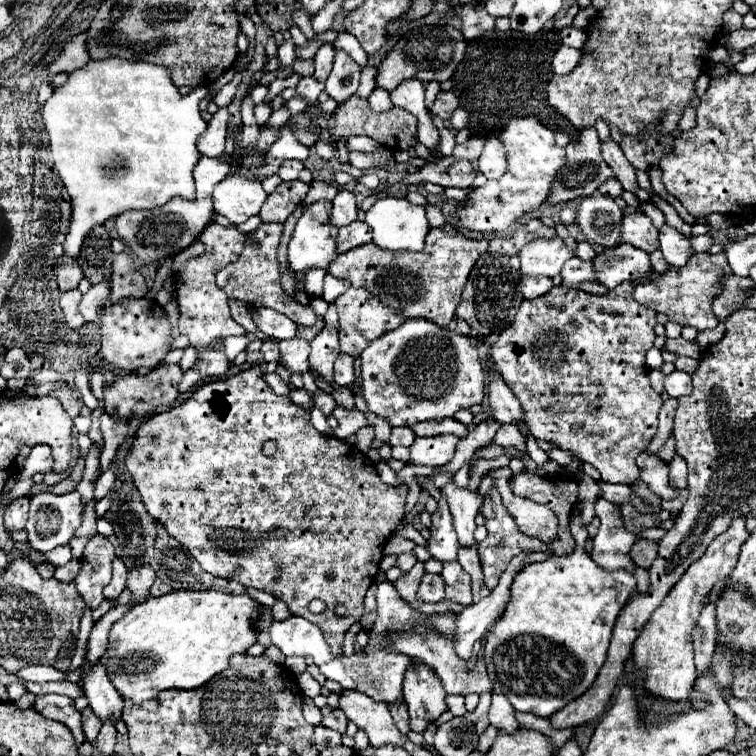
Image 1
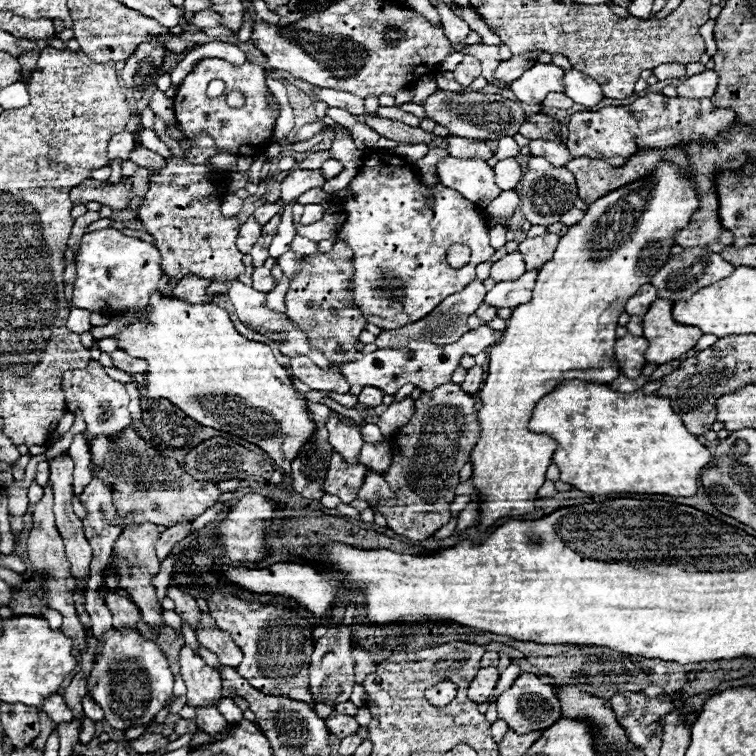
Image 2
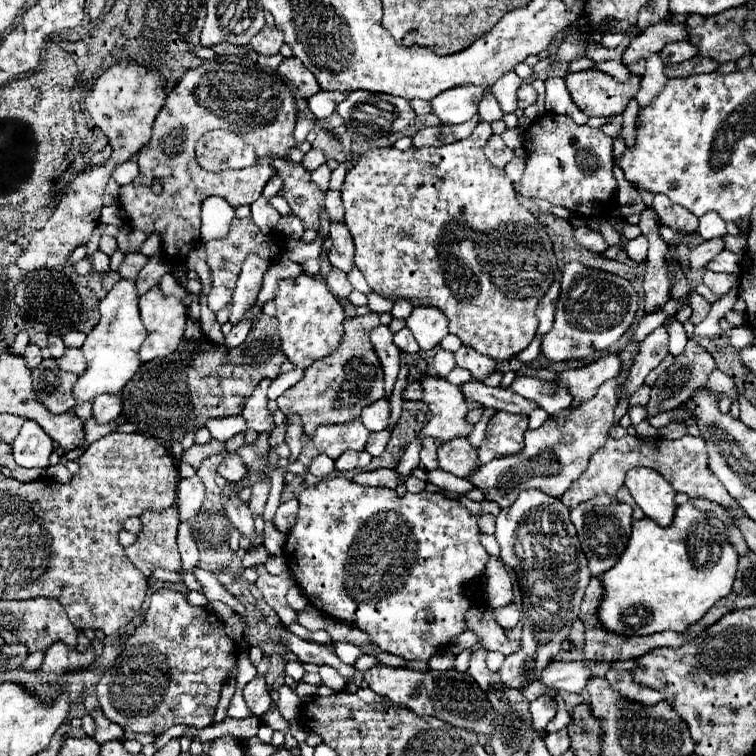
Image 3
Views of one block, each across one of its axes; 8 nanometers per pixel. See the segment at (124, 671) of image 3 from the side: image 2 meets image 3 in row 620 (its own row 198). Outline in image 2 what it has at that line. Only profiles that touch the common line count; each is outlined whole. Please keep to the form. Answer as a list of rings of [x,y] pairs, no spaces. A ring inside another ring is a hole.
[[[200,134],[198,138],[190,140],[190,148],[184,150],[184,156],[174,156],[174,154],[172,154],[170,158],[166,158],[166,166],[150,176],[150,190],[146,192],[146,196],[142,198],[142,202],[140,202],[140,206],[138,206],[138,220],[144,224],[144,230],[154,236],[154,244],[156,244],[156,248],[160,250],[160,256],[162,256],[160,266],[162,266],[162,272],[164,272],[170,280],[174,280],[174,282],[182,280],[186,274],[192,274],[192,276],[198,276],[198,278],[206,278],[206,280],[230,280],[230,278],[240,276],[240,274],[244,272],[244,268],[246,268],[246,266],[242,264],[242,256],[244,256],[244,254],[234,246],[236,236],[238,236],[238,226],[240,226],[240,222],[238,222],[236,216],[224,218],[222,212],[220,212],[220,200],[228,194],[228,174],[222,172],[222,170],[216,170],[216,168],[208,166],[208,158],[212,158],[212,156],[216,156],[216,154],[220,154],[220,150],[214,146],[214,140],[210,140],[208,134]],[[182,164],[202,164],[202,166],[208,166],[208,168],[174,168],[174,166],[182,166]],[[208,172],[212,172],[212,174],[216,174],[216,176],[210,180],[210,178],[206,176]]]

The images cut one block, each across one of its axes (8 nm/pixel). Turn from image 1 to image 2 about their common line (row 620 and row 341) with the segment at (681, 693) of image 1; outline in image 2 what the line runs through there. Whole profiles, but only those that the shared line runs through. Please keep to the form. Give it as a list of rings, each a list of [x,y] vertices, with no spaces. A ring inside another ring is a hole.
[[[658,298],[642,320],[644,338],[648,340],[648,350],[644,354],[650,364],[666,364],[688,350],[692,350],[702,336],[696,326],[678,326],[672,320],[672,302]]]

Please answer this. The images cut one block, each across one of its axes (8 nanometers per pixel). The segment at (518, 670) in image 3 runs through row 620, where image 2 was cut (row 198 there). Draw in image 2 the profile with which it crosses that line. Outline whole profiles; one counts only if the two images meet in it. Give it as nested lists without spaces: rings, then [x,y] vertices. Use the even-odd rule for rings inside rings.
[[[532,156],[528,162],[528,170],[522,176],[522,212],[526,216],[526,220],[530,220],[532,224],[544,224],[550,226],[554,222],[560,220],[560,216],[564,212],[568,212],[568,208],[572,206],[578,190],[576,190],[576,180],[574,174],[570,174],[570,170],[566,168],[556,168],[552,166],[546,158],[540,156]]]

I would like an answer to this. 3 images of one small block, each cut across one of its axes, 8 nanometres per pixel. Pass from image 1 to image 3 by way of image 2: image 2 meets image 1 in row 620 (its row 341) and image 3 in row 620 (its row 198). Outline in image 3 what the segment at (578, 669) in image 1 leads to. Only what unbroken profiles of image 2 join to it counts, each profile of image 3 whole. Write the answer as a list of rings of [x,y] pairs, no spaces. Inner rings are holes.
[[[682,504],[682,506],[678,506],[676,516],[674,516],[674,522],[672,522],[672,526],[668,526],[668,528],[660,528],[660,526],[654,524],[654,520],[650,520],[650,518],[634,520],[634,522],[632,522],[630,542],[628,542],[626,550],[622,552],[620,560],[616,562],[614,568],[610,568],[608,572],[604,572],[604,574],[600,576],[604,594],[602,594],[602,600],[600,600],[600,606],[598,606],[598,622],[604,626],[604,630],[614,632],[614,634],[618,634],[618,636],[648,636],[648,634],[656,634],[656,632],[664,632],[664,630],[684,632],[690,624],[696,624],[720,598],[724,598],[726,594],[730,594],[736,568],[738,568],[738,552],[732,548],[732,544],[730,544],[728,538],[726,538],[726,526],[724,526],[724,524],[716,524],[710,514],[704,514],[704,512],[696,510],[692,504]]]

